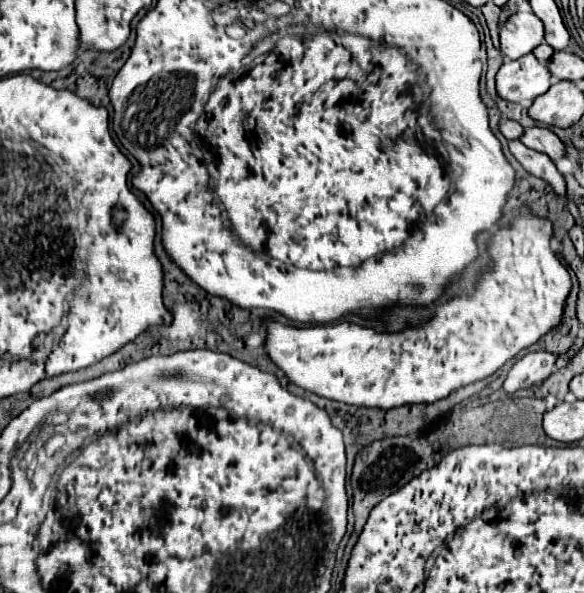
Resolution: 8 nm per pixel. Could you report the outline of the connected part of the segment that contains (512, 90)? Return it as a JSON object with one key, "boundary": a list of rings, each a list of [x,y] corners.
{"boundary":[[[532,53],[504,63],[496,73],[496,91],[506,101],[528,101],[550,87],[550,71]]]}

